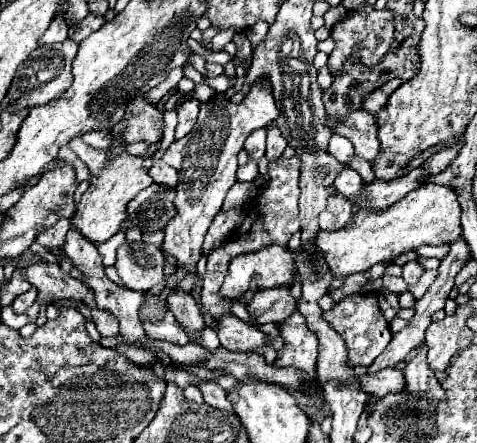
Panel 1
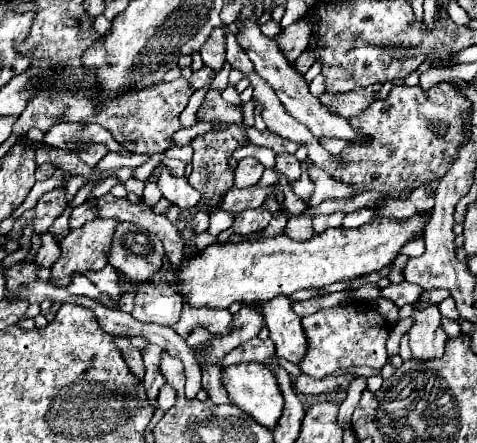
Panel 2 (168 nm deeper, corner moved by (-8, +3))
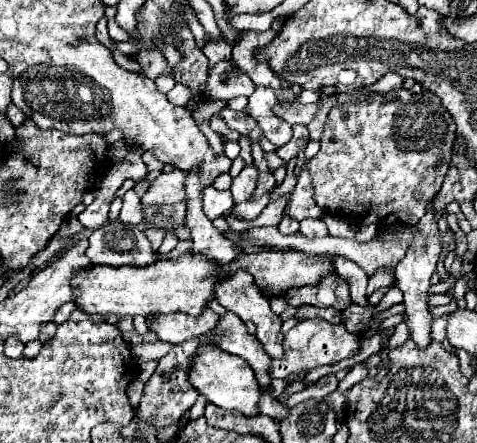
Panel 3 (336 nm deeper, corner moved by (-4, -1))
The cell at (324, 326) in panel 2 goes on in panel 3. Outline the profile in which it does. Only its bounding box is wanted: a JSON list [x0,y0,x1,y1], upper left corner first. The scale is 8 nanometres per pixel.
[272,318,360,378]

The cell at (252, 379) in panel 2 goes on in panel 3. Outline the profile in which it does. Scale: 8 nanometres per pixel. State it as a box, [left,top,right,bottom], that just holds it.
[188,346,262,416]

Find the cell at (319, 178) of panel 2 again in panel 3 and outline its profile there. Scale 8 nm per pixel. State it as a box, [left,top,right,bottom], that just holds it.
[284,170,324,222]

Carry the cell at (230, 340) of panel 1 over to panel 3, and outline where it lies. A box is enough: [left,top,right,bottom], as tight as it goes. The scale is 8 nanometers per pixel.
[148,308,218,344]

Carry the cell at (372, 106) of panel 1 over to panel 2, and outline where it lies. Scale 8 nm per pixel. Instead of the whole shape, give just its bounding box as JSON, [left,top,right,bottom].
[320,82,382,118]

